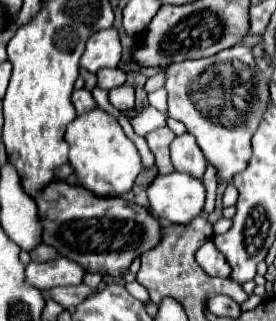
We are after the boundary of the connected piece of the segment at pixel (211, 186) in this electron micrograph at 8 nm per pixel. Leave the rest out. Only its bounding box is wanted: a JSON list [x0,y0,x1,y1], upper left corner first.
[202,162,217,214]

